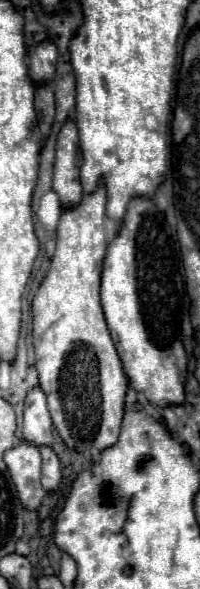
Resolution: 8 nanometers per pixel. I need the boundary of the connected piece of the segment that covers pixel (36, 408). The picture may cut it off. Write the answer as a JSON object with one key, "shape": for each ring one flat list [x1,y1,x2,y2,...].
{"shape":[[37,384,27,392,27,398,25,398,23,436,31,444,51,446,51,440,53,440,51,430,53,430,53,422,49,416,49,410,47,410,47,396,43,394,43,390]]}

